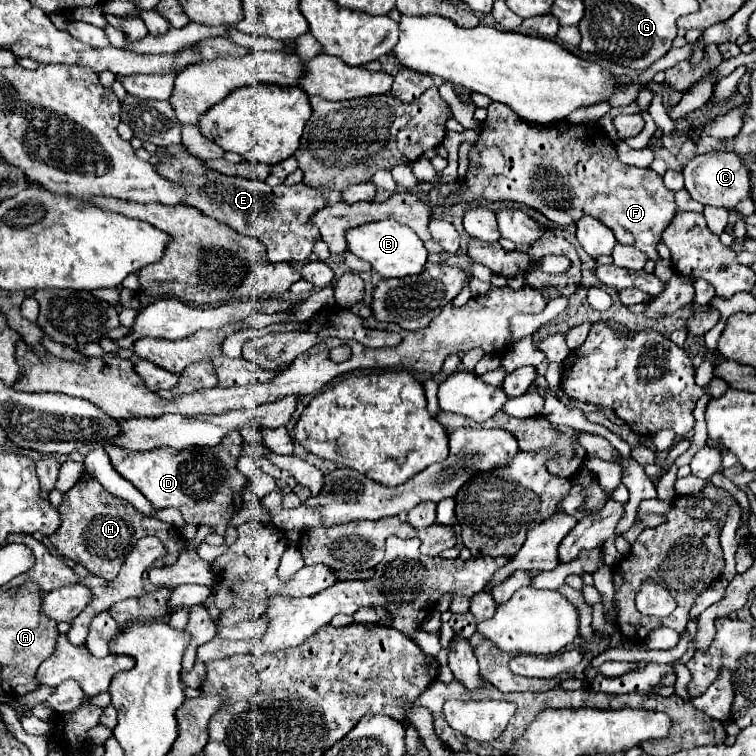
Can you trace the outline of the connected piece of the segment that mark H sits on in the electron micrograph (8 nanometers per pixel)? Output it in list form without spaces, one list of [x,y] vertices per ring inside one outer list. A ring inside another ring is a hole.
[[[82,476],[80,482],[64,494],[64,502],[58,506],[58,510],[62,514],[62,524],[48,538],[52,548],[60,556],[86,566],[92,574],[96,574],[104,580],[116,578],[126,556],[130,554],[134,544],[144,536],[158,536],[164,542],[164,546],[168,546],[168,554],[162,560],[164,566],[174,564],[180,556],[182,544],[180,544],[180,540],[176,536],[176,528],[172,524],[144,516],[126,500],[120,500],[120,498],[108,494],[100,486],[100,482],[96,482],[92,476]]]

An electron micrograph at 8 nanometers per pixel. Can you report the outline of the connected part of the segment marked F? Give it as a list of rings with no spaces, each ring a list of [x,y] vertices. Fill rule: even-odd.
[[[492,102],[480,138],[472,146],[464,182],[456,194],[440,200],[440,204],[460,200],[466,204],[482,200],[522,202],[558,226],[574,224],[580,216],[590,214],[614,230],[620,244],[632,244],[648,254],[656,262],[654,274],[662,282],[668,282],[674,274],[672,266],[658,264],[662,260],[656,252],[660,234],[676,214],[674,192],[664,186],[662,176],[652,168],[622,164],[612,140],[604,136],[602,128],[570,124],[568,120],[560,120],[550,128],[530,126],[510,106]]]

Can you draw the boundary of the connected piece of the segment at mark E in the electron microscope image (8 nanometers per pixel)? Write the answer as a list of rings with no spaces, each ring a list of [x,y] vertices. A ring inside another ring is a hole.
[[[176,146],[176,150],[162,150],[152,162],[156,164],[156,170],[166,178],[184,182],[188,186],[188,202],[186,202],[188,206],[198,208],[206,216],[224,222],[226,226],[234,228],[240,234],[260,240],[268,250],[270,262],[308,260],[308,256],[312,254],[312,246],[320,236],[308,222],[308,218],[316,210],[330,206],[332,202],[338,202],[340,200],[338,190],[316,190],[306,186],[304,182],[294,186],[280,184],[270,188],[266,182],[254,178],[232,178],[208,170],[196,156],[186,152],[188,150],[184,146]],[[164,156],[172,156],[174,160],[168,162]]]

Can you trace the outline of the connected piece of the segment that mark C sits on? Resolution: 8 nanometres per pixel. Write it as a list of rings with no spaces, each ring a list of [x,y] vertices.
[[[708,152],[702,156],[694,156],[682,170],[684,180],[686,180],[686,190],[690,196],[704,204],[704,206],[714,206],[714,208],[736,208],[742,200],[750,198],[752,186],[750,186],[750,170],[746,168],[744,160],[738,154],[732,152]]]

